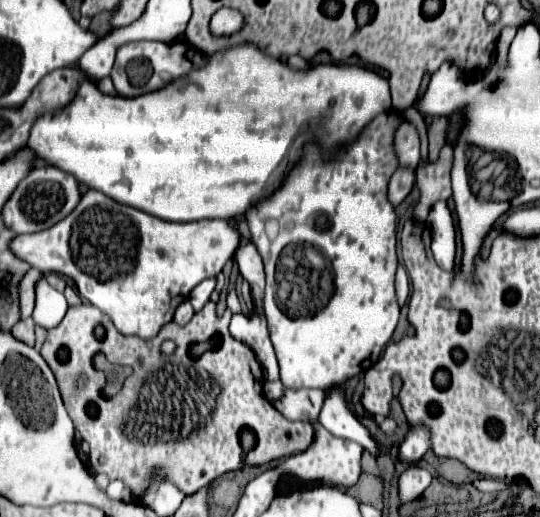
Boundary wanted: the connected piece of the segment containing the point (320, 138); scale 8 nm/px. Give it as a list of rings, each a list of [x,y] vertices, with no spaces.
[[[247,42],[241,46],[231,46],[227,50],[215,52],[215,54],[205,54],[205,66],[193,68],[189,76],[177,78],[169,82],[167,86],[147,92],[135,98],[125,98],[125,96],[105,96],[97,92],[97,86],[91,84],[89,80],[83,80],[77,88],[75,98],[71,104],[61,108],[59,112],[53,112],[49,116],[41,116],[29,136],[29,148],[33,148],[41,158],[51,162],[53,166],[73,174],[79,182],[87,184],[89,188],[95,188],[99,192],[105,192],[107,196],[113,196],[113,200],[121,204],[129,204],[137,210],[149,212],[151,216],[157,216],[161,220],[173,220],[173,222],[193,222],[193,220],[203,220],[203,218],[223,218],[231,220],[235,216],[245,216],[249,208],[253,208],[261,198],[267,194],[275,192],[285,176],[291,172],[291,168],[301,160],[305,144],[313,140],[319,148],[331,148],[333,144],[349,144],[377,114],[379,110],[389,110],[391,108],[391,96],[389,96],[389,84],[383,76],[377,72],[363,68],[363,66],[351,66],[351,64],[317,64],[309,66],[307,70],[297,70],[291,68],[287,62],[265,54],[259,50],[255,44]]]

